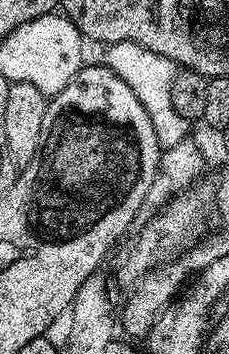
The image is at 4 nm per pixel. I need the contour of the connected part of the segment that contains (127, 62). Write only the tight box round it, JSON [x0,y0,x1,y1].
[105,41,188,148]

